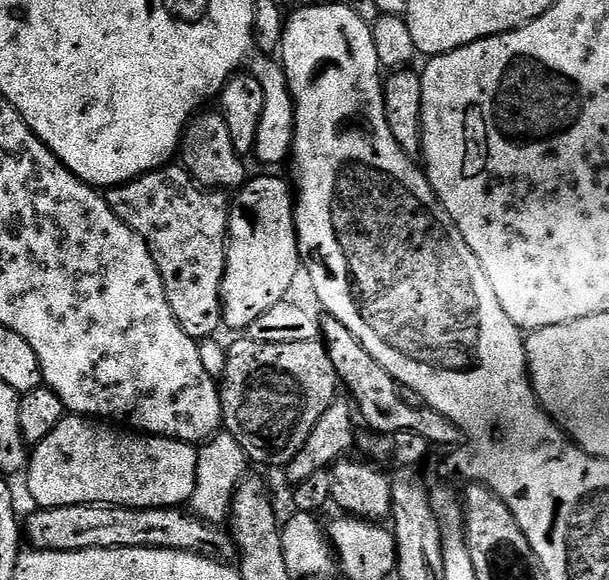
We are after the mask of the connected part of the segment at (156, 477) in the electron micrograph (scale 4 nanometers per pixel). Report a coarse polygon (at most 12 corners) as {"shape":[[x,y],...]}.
{"shape":[[68,413],[31,448],[39,508],[180,507],[198,451]]}

